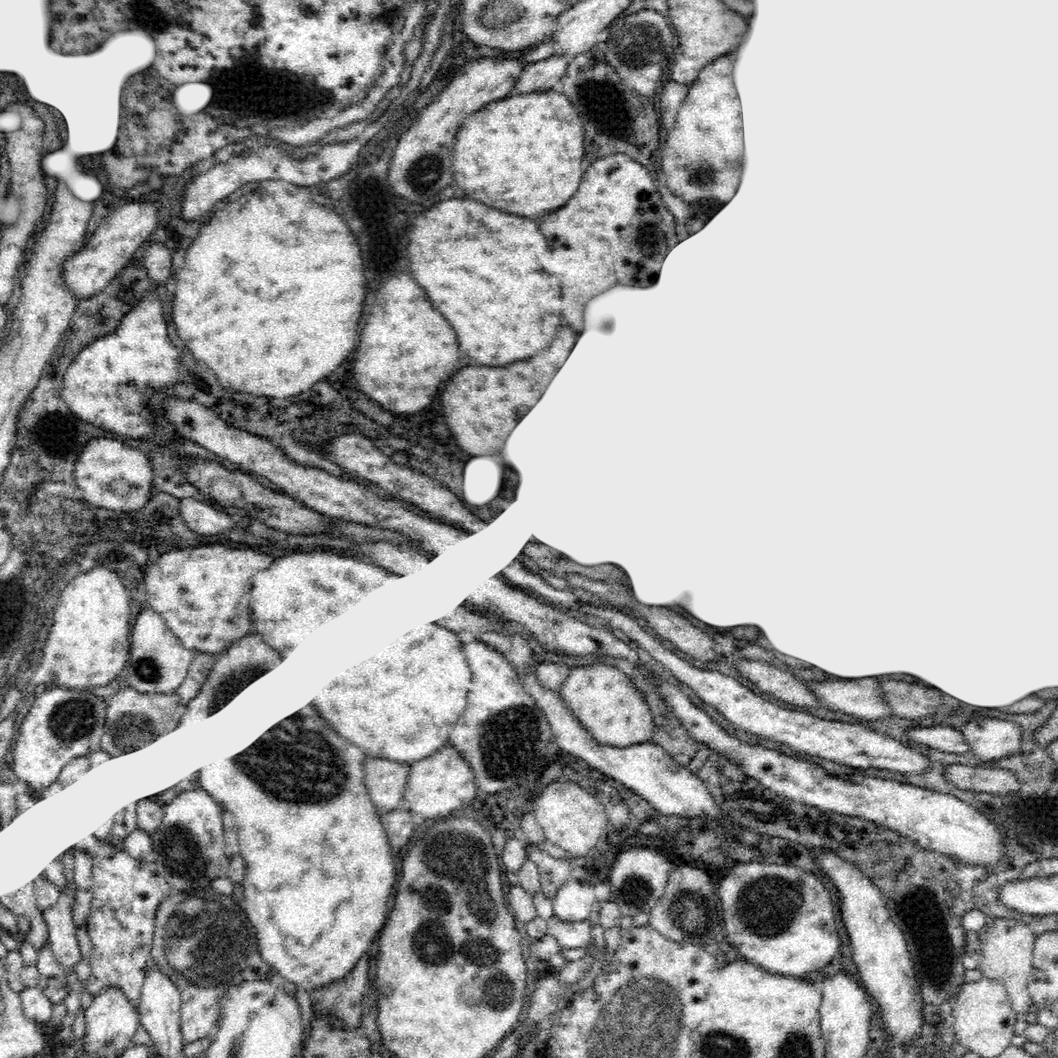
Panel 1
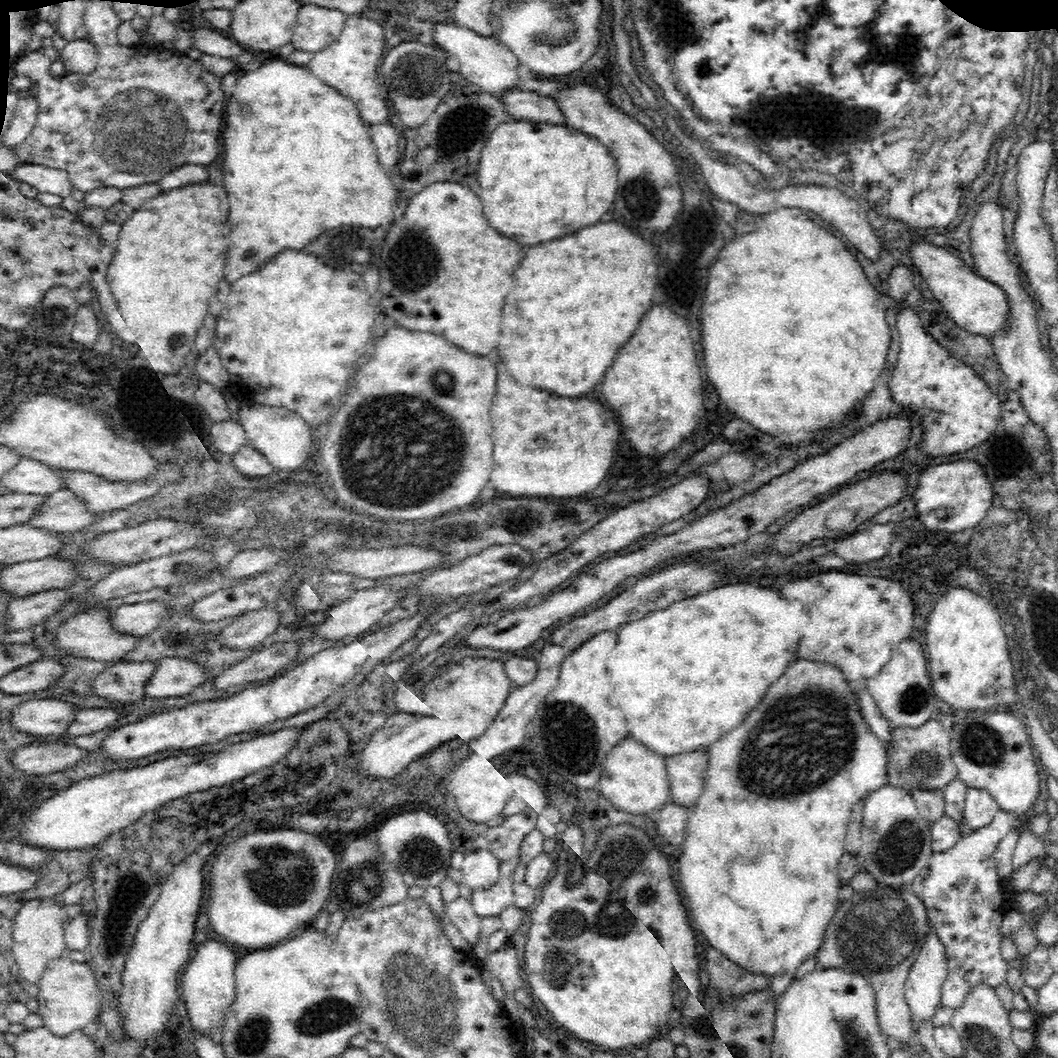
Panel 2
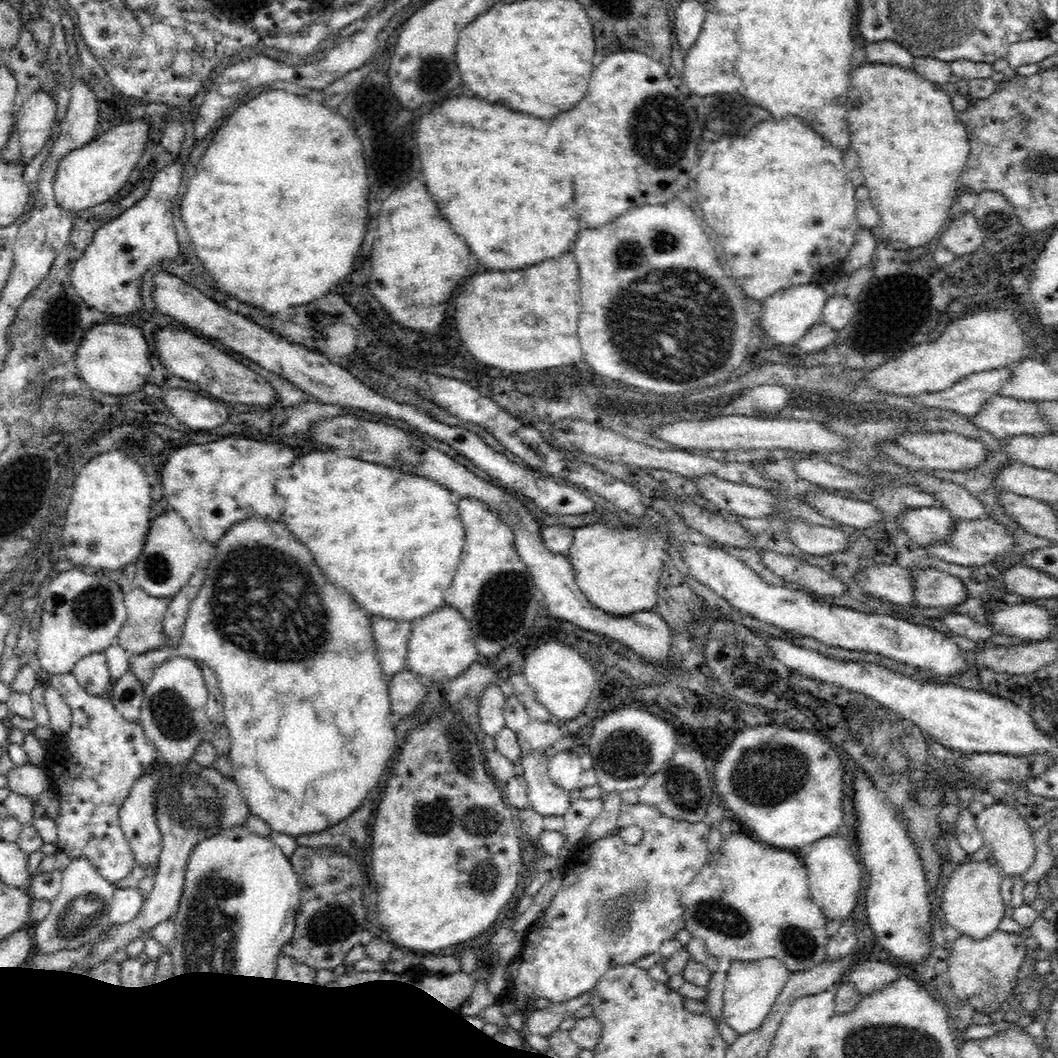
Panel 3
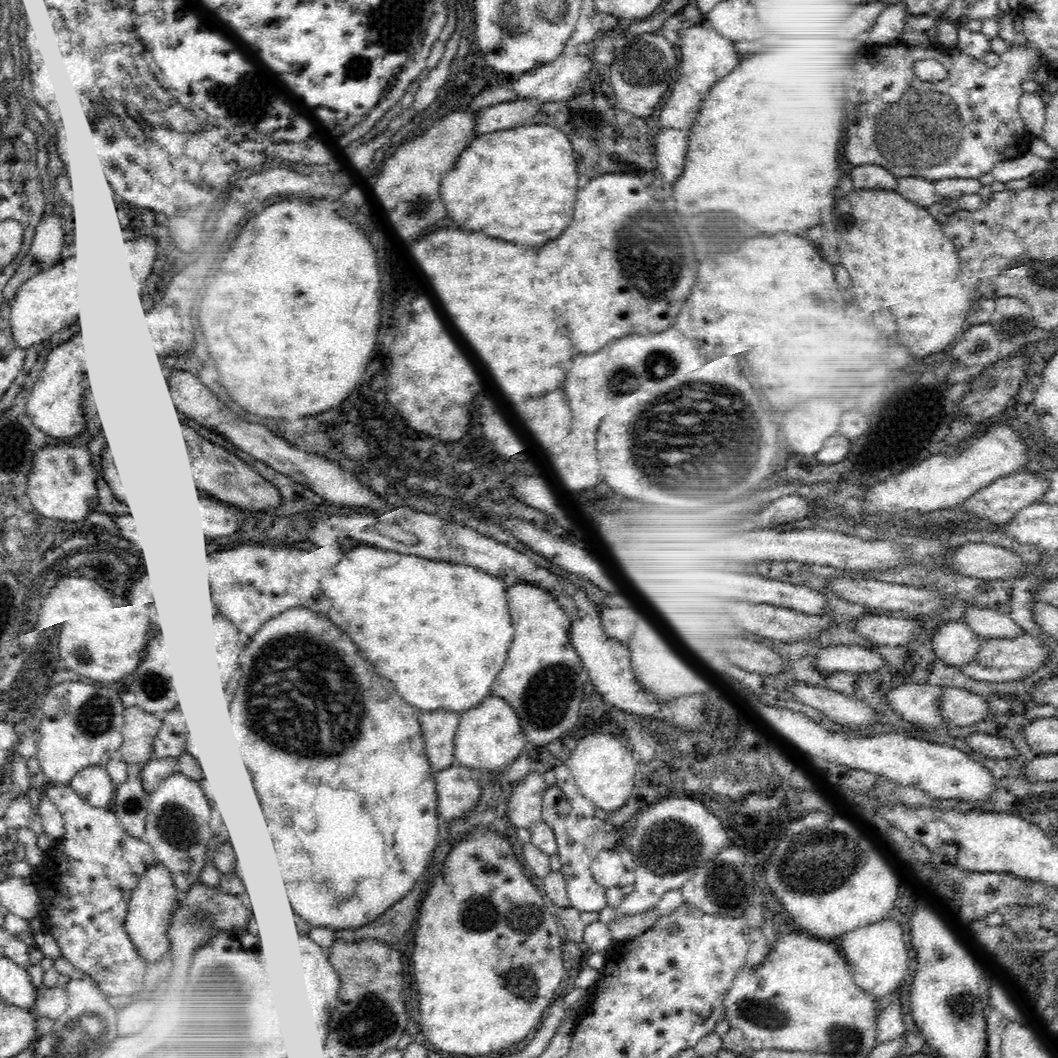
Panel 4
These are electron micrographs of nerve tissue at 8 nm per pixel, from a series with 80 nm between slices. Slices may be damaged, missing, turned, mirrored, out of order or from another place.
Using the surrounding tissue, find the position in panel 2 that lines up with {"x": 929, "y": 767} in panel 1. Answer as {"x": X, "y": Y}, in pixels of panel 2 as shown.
{"x": 120, "y": 746}

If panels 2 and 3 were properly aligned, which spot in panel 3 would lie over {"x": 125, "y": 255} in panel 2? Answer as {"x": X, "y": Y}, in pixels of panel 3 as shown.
{"x": 949, "y": 129}

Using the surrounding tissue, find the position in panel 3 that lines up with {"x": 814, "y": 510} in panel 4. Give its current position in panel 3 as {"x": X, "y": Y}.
{"x": 794, "y": 399}

